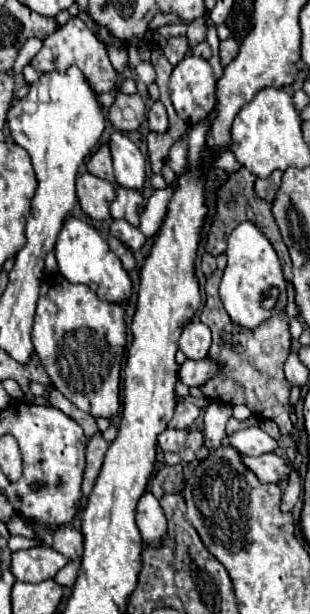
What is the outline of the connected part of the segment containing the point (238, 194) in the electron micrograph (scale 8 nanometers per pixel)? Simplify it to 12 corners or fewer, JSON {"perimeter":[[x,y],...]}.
{"perimeter":[[240,168],[220,188],[206,252],[220,256],[230,232],[256,224],[278,252],[284,278],[292,262],[272,216],[254,192],[258,178]]}

